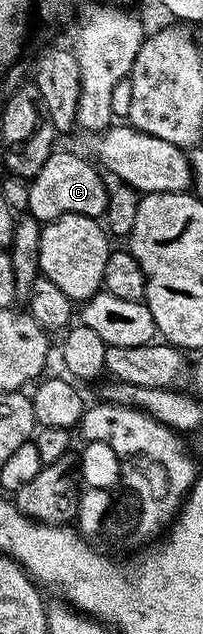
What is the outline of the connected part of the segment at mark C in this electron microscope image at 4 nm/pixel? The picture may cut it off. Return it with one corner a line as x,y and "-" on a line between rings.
54,151
47,159
47,163
43,163
40,171
28,182
28,216
42,223
57,220
63,215
104,218
109,198
109,185
104,181
106,178
102,170
92,160
89,161
84,161
77,153

